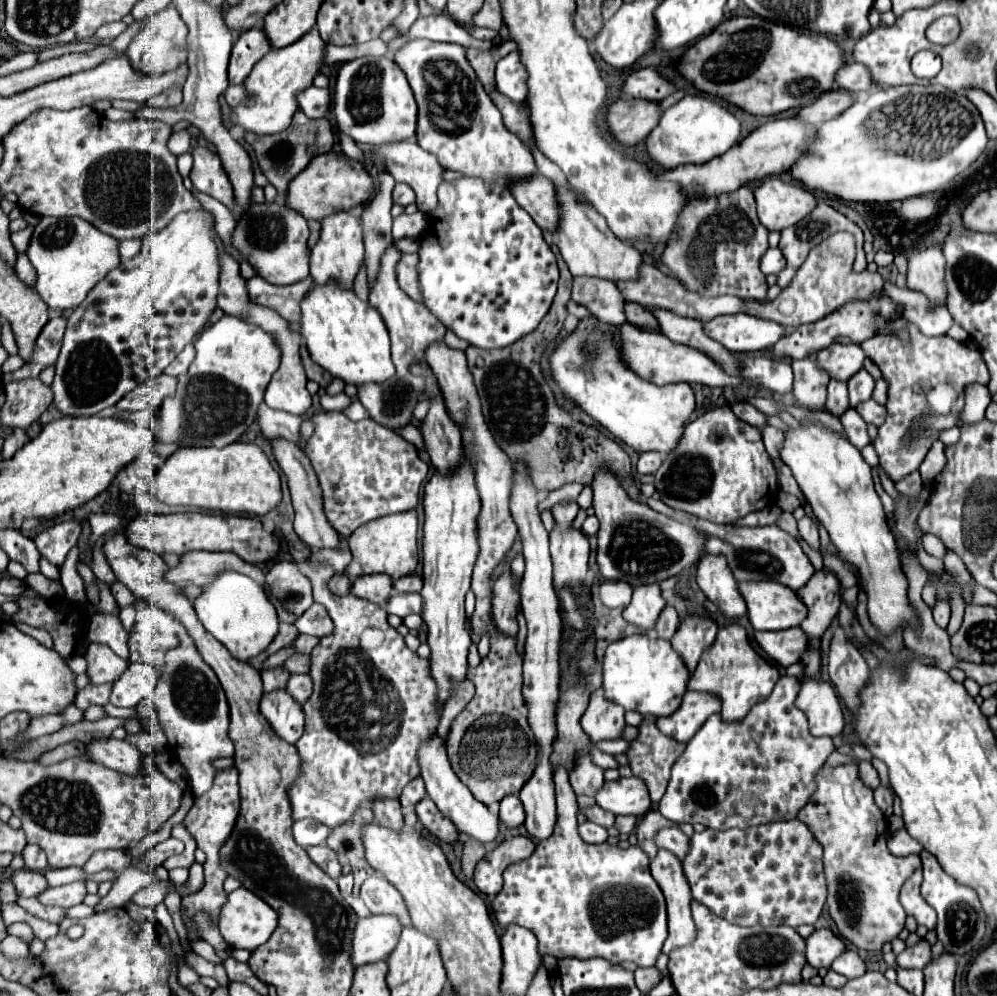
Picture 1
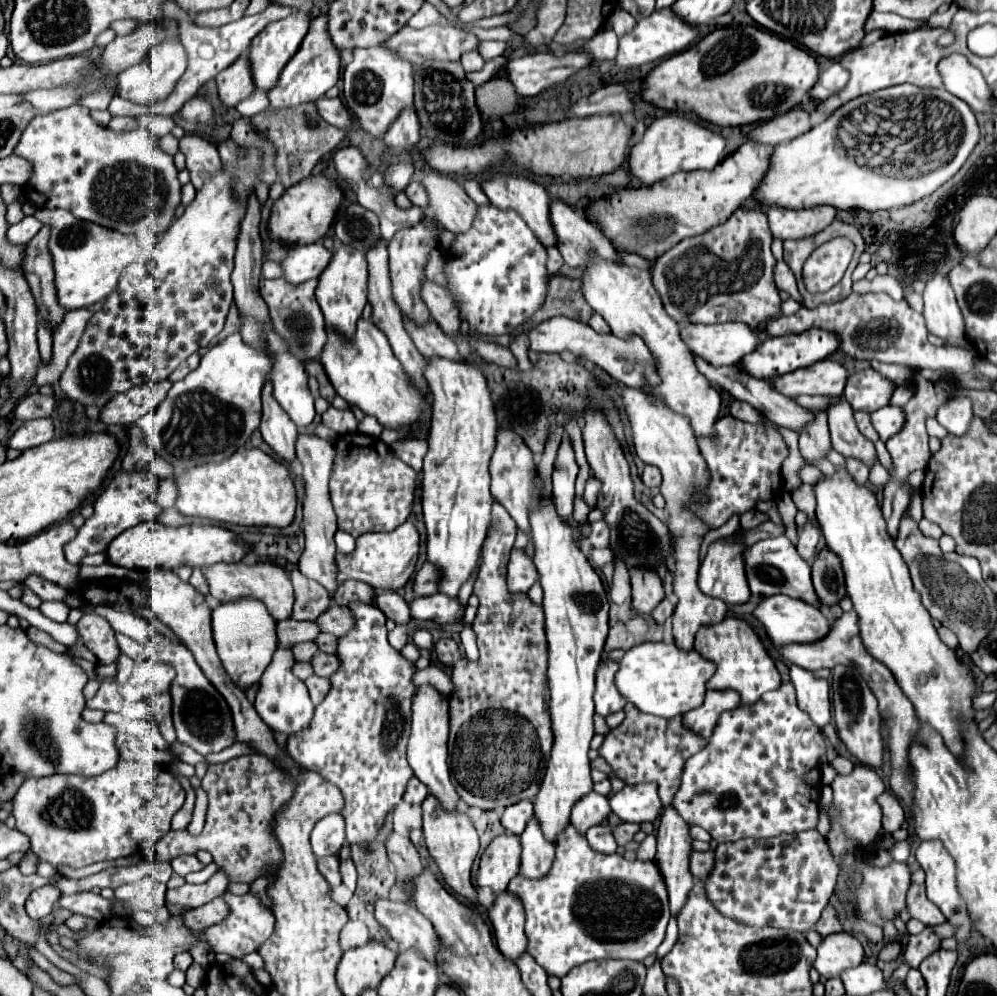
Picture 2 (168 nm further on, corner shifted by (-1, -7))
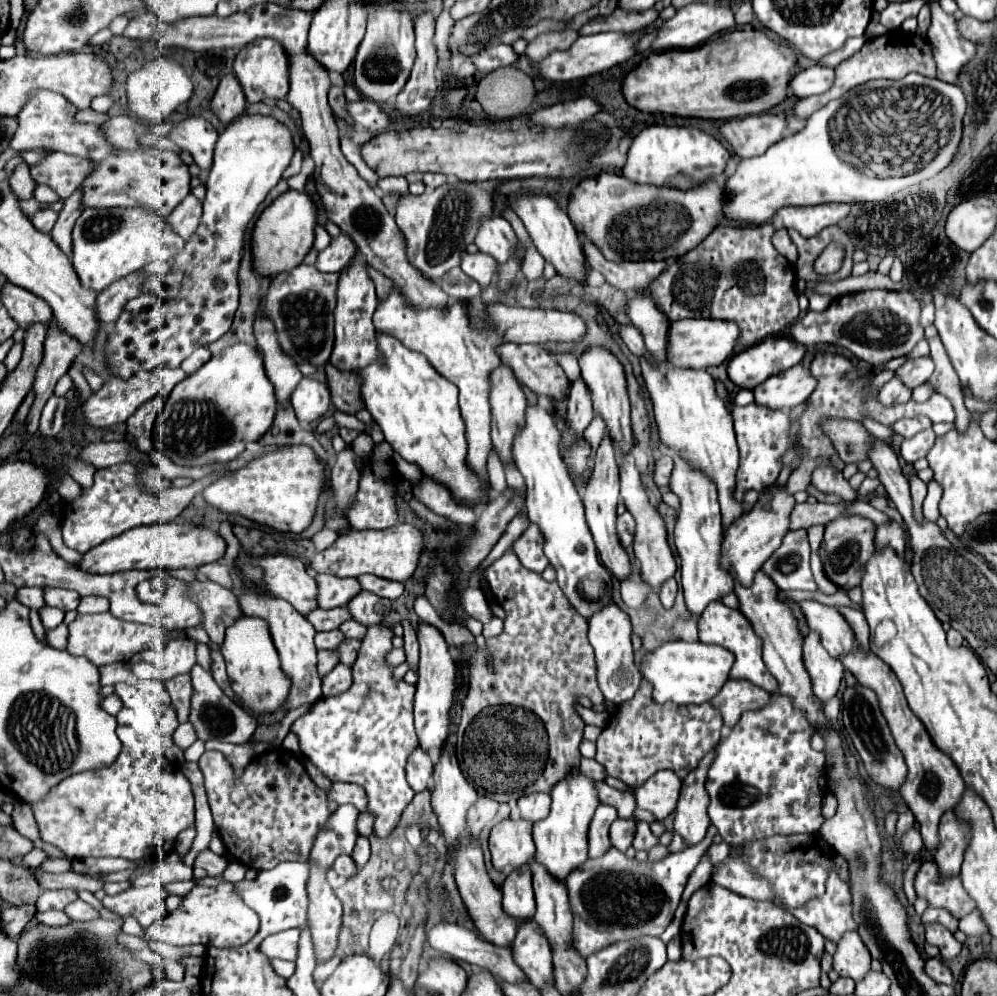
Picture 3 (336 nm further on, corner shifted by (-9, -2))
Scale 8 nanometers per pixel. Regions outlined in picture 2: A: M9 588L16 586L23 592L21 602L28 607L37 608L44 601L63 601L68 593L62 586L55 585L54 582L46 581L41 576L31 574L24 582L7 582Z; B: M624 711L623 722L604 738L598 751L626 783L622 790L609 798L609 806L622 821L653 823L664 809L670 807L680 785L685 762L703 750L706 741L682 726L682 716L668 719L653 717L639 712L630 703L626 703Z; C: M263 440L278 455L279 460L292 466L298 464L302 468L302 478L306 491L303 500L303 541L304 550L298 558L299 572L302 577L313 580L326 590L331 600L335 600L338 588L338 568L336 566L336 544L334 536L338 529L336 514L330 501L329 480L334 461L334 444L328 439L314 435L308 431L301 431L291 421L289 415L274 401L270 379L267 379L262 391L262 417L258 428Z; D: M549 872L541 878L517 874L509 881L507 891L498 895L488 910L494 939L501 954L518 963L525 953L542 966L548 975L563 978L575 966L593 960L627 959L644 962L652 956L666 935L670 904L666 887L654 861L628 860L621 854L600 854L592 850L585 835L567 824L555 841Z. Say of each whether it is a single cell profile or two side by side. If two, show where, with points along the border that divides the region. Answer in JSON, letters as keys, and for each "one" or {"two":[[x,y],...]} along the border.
{"A":{"two":[[23,582],[33,591],[43,601]]},"B":{"two":[[626,784],[651,782],[657,788],[657,795],[663,809]]},"C":{"two":[[301,431],[295,437],[294,442],[295,458],[297,461]]},"D":{"two":[[508,890],[520,902],[523,910],[523,930],[528,940],[527,952]]}}

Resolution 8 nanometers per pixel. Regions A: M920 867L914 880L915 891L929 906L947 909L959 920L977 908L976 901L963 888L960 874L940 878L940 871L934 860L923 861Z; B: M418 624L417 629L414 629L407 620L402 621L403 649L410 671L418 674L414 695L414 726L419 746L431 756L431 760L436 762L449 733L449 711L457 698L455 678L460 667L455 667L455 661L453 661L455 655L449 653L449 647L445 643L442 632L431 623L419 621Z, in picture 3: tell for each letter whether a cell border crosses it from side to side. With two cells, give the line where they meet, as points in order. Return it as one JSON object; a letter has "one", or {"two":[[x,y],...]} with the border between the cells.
{"A":"one","B":{"two":[[416,629],[416,638],[419,646],[417,672]]}}

